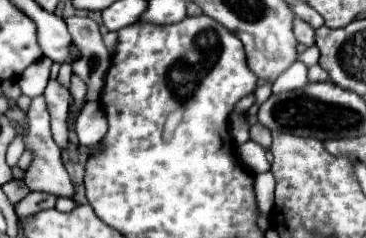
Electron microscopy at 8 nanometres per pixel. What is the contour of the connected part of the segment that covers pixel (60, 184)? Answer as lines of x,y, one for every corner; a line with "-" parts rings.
36,97
31,100
30,107
27,111
28,131
22,135
24,137
24,147
26,151
32,153
32,163
24,173
24,183
30,191
46,191
46,193
54,193
54,195
68,195
72,197
74,189
70,183
70,177
60,161
60,149
52,139
50,133
50,115
44,103
44,97

